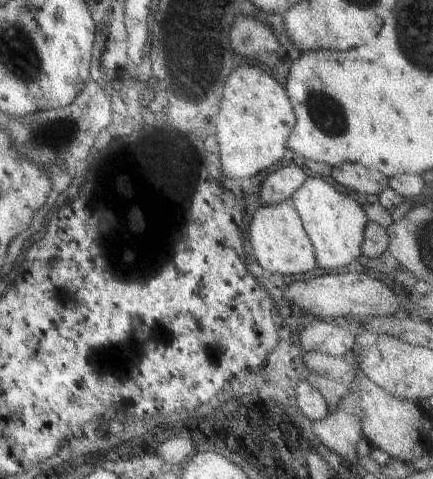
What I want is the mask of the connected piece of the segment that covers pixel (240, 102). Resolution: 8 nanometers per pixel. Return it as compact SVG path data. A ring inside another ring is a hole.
M249 61L249 65L233 69L223 85L215 139L221 171L231 179L254 177L272 167L283 156L286 138L294 124L293 109L284 87L263 69L265 65L253 67L253 61Z

